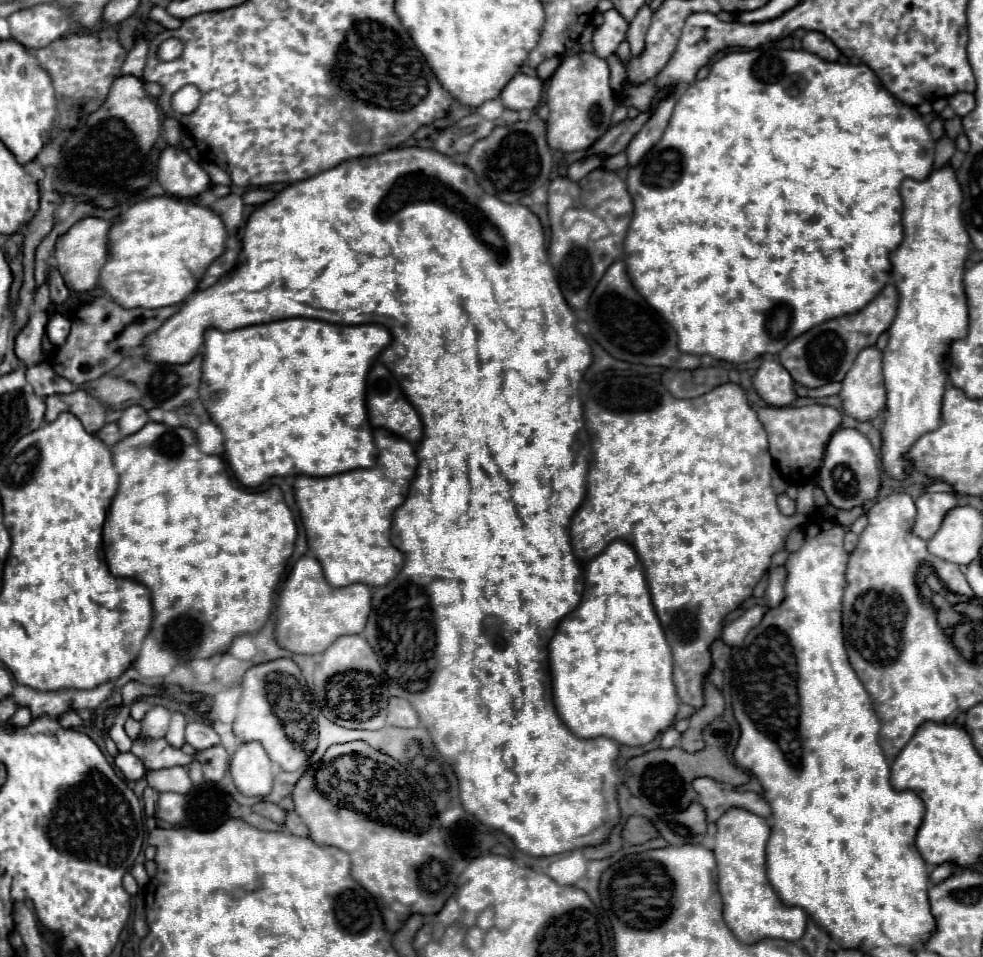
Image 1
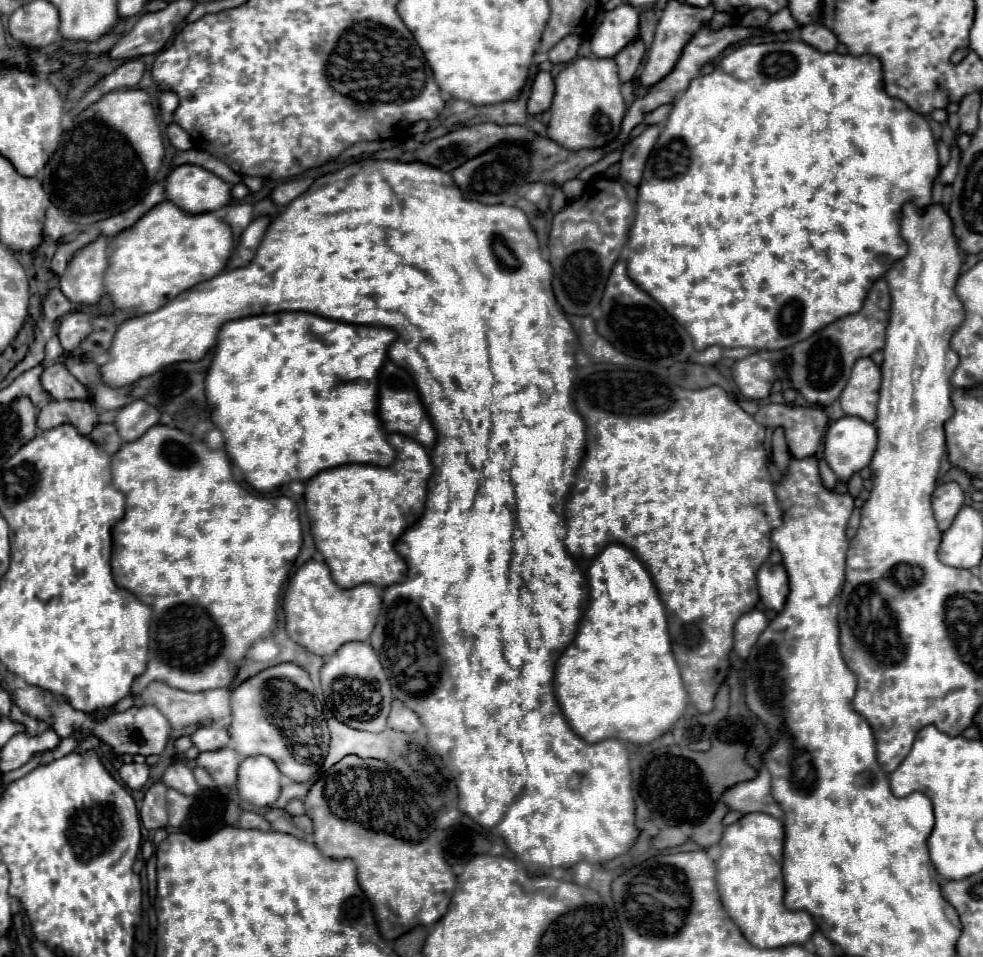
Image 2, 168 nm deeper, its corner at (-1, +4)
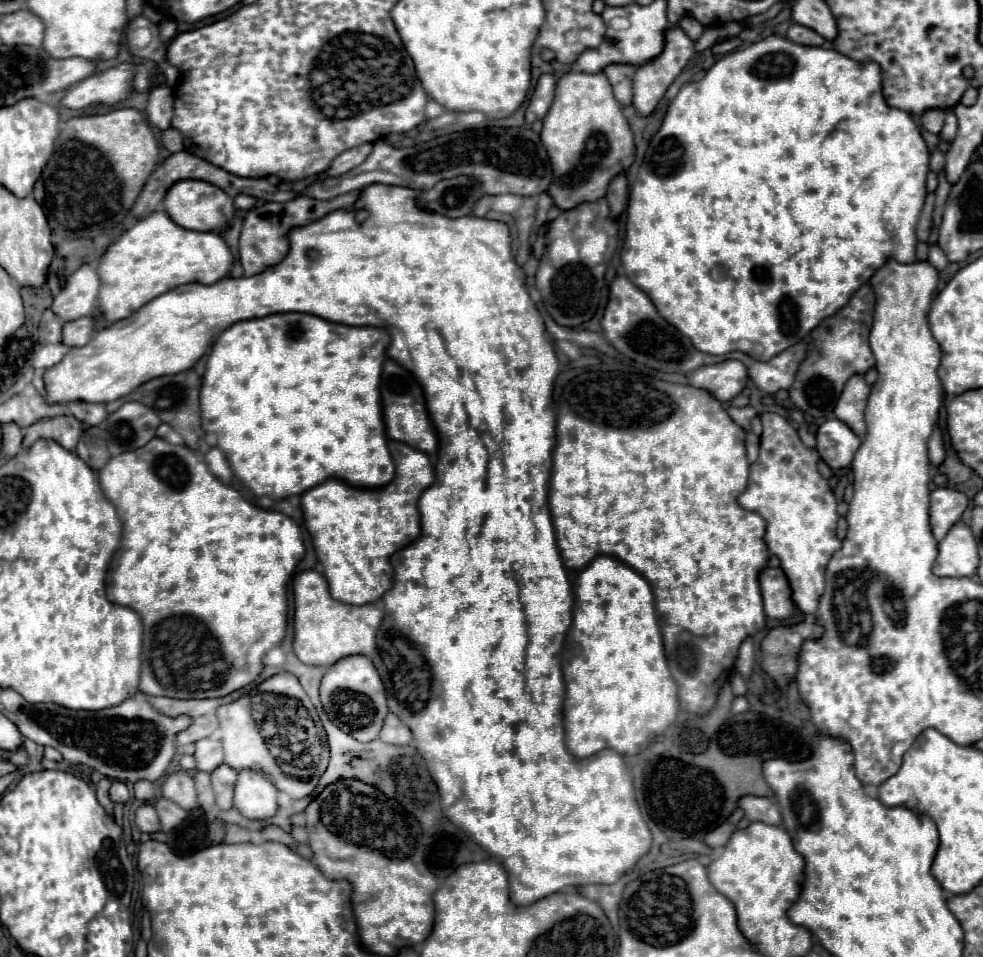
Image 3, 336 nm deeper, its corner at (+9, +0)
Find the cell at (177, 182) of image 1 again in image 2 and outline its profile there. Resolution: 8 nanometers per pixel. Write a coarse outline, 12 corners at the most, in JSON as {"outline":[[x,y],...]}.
{"outline":[[193,164],[173,168],[167,200],[187,214],[231,202],[231,184]]}

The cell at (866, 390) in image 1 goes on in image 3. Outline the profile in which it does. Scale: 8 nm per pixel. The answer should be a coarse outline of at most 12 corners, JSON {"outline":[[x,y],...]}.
{"outline":[[851,376],[833,414],[865,436],[869,386]]}

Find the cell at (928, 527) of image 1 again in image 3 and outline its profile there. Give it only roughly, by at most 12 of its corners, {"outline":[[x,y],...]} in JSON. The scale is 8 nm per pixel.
{"outline":[[955,488],[931,492],[931,530],[943,540],[967,508]]}

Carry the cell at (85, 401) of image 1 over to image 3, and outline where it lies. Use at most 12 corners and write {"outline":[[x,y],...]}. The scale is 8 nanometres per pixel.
{"outline":[[75,416],[41,418],[23,434],[23,448],[53,438],[75,450],[81,422]]}

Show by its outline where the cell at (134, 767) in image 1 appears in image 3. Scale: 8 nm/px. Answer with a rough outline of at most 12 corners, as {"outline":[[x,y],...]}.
{"outline":[[113,780],[109,796],[113,802],[131,798],[127,784]]}

